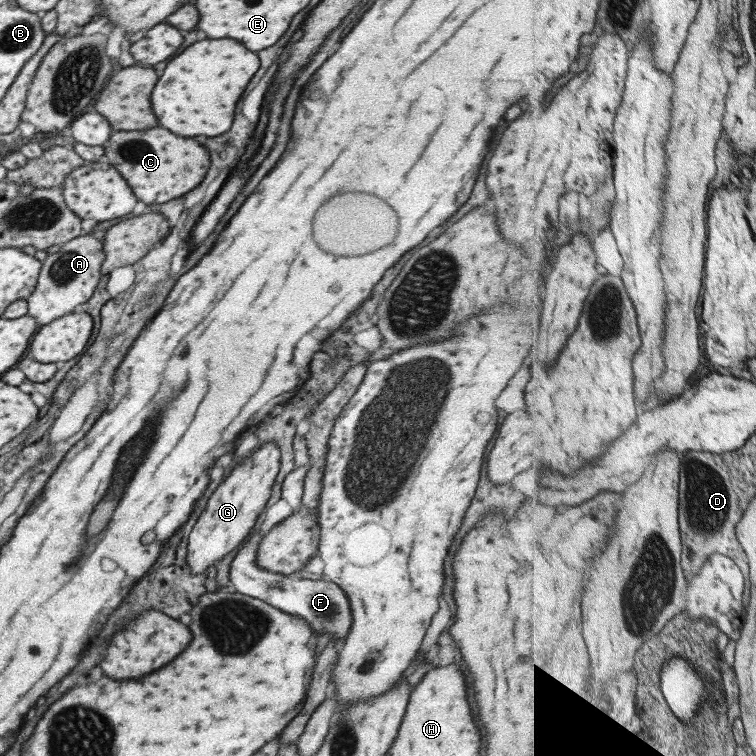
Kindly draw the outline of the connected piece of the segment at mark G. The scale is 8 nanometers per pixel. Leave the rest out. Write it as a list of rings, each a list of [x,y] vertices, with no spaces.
[[[266,442],[248,457],[231,462],[228,475],[206,499],[206,508],[190,531],[186,560],[191,574],[202,574],[214,562],[219,562],[238,545],[244,544],[244,538],[248,539],[258,516],[266,508],[280,465],[281,450],[275,442]]]

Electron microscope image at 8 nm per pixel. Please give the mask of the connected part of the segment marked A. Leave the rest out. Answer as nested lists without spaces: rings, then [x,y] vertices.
[[[86,233],[65,242],[58,252],[47,256],[39,270],[35,289],[27,298],[27,314],[34,317],[36,324],[41,327],[72,313],[79,304],[84,304],[94,294],[102,277],[104,259],[101,234]]]

